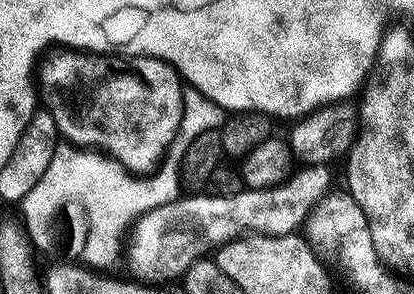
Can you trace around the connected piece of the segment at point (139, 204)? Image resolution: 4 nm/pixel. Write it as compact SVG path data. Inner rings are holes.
M185 88L182 119L176 132L176 140L164 154L158 168L147 175L130 173L113 157L99 151L71 143L57 144L54 159L50 159L50 167L46 167L42 179L34 183L34 191L30 191L30 195L26 195L22 202L22 224L28 230L28 238L32 240L33 246L40 247L47 243L48 236L52 233L52 224L56 221L56 212L67 201L76 199L84 204L82 211L88 226L82 254L83 264L96 271L107 270L104 269L107 265L114 264L119 257L121 260L122 238L137 218L154 207L170 203L181 196L180 164L182 155L186 155L186 147L190 147L190 143L194 143L194 139L198 139L202 131L219 129L225 120L226 110L214 99L210 99L197 89Z

